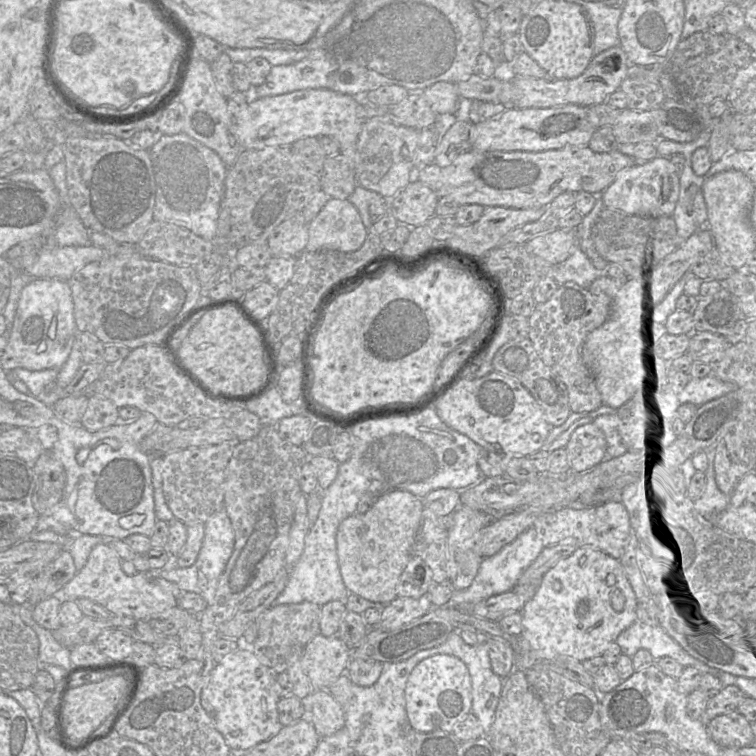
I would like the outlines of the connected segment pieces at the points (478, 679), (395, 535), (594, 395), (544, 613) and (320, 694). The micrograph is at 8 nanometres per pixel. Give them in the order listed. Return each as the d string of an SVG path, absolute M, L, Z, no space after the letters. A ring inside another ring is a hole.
M452 631L444 643L434 648L422 650L420 653L425 651L426 654L419 659L418 663L425 658L438 654L453 655L465 663L471 677L472 685L471 713L476 715L479 719L481 726L485 731L485 735L487 734L488 736L491 725L494 721L495 711L499 702L504 681L492 671L488 645L485 642L479 642L473 646L468 645L463 641L458 632Z
M393 490L375 497L372 507L341 522L336 533L337 557L343 582L350 594L370 602L388 604L397 598L399 577L412 557L412 546L424 512L422 499Z
M567 282L546 302L536 304L528 318L528 338L543 363L564 383L571 413L589 413L602 405L593 375L583 363L581 347L587 335L609 318L612 303L613 299L604 293L591 293L574 282Z
M579 547L570 556L557 562L542 577L535 595L524 605L520 612L521 648L531 650L537 657L549 660L571 657L583 662L602 656L617 637L637 621L637 604L635 593L619 560L591 547ZM555 581L561 584L561 590L558 592L555 592L552 587Z
M327 689L314 690L312 724L320 737L339 731L345 724L344 707Z

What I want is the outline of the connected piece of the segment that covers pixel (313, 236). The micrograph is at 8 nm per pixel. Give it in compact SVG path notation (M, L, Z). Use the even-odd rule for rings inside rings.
M331 198L308 223L305 251L354 252L363 245L368 232L349 200Z

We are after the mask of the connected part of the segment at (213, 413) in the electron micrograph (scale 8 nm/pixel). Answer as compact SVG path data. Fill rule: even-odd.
M144 345L132 349L126 358L106 364L101 376L85 389L91 389L91 394L110 400L118 408L134 406L142 412L151 413L155 416L159 424L167 426L177 426L190 417L205 419L217 417L228 418L233 410L235 410L234 405L206 398L188 379L178 374L160 345Z

